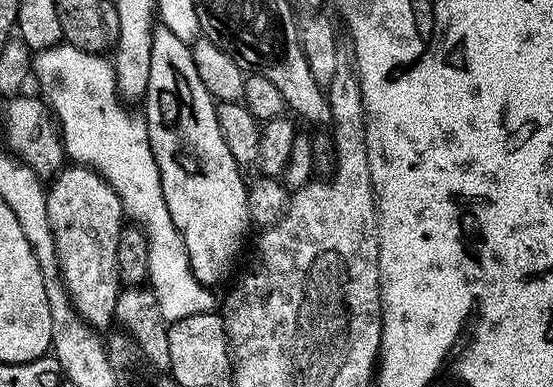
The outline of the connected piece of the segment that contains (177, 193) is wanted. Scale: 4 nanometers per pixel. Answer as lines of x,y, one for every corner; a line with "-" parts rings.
159,24
152,32
150,73
147,90
142,97
145,104
143,123
152,153
160,170
160,185
163,186
164,201
184,240
188,251
189,269
203,286
214,286
231,270
233,262
243,244
247,228
251,226
247,206
248,185
243,182
243,172
233,159
227,142
219,130
217,107
213,96
203,86
195,68
192,47
188,41
176,38
169,27

